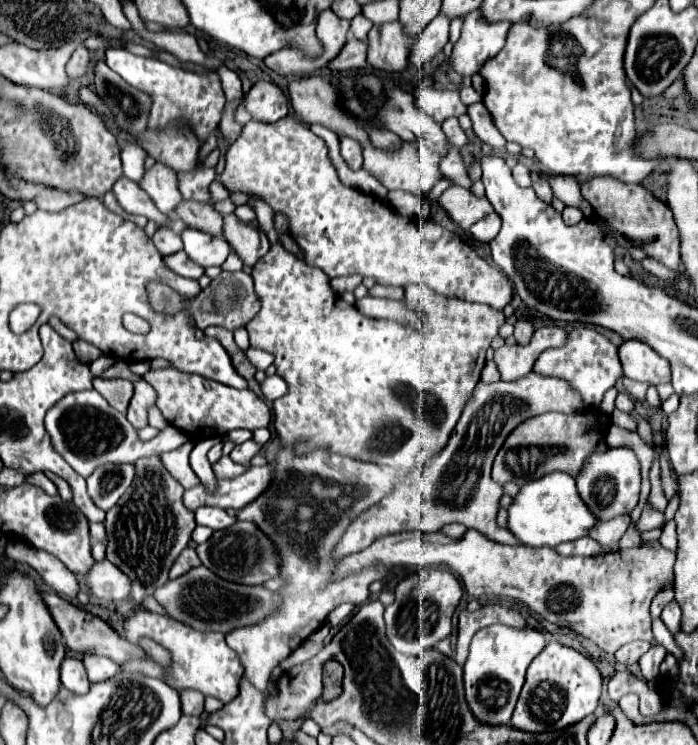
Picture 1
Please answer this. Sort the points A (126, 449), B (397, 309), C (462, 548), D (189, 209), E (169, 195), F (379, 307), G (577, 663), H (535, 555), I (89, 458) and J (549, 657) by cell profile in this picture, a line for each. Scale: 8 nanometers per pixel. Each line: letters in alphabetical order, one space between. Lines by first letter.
A I
B F
C H
D
E
G J

